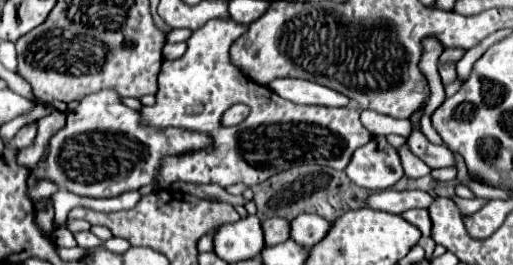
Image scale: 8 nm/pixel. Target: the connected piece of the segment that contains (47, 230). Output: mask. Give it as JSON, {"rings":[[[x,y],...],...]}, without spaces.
{"rings":[[[48,198],[47,207],[45,207],[45,209],[39,209],[39,211],[35,213],[35,222],[43,234],[51,235],[54,231],[53,219],[54,209],[51,199]]]}

